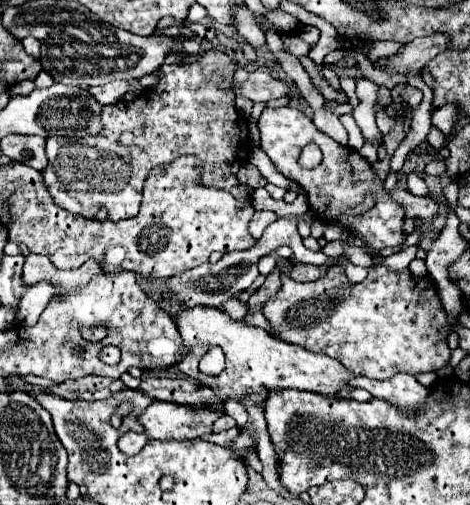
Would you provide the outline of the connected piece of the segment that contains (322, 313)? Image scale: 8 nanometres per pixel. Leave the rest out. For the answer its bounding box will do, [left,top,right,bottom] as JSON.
[262,258,448,380]

